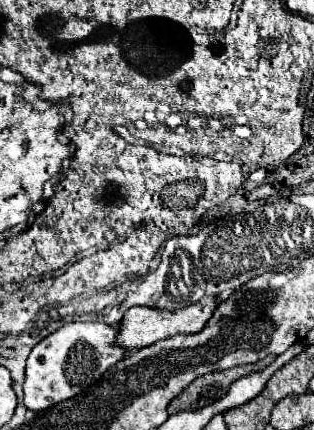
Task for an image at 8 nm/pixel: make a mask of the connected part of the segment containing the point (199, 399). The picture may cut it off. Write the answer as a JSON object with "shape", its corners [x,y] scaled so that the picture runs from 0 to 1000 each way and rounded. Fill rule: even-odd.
{"shape":[[[850,828],[838,833],[831,842],[818,847],[787,847],[787,851],[755,851],[755,856],[736,856],[736,860],[704,860],[704,865],[672,865],[672,870],[653,870],[627,884],[615,884],[589,907],[583,916],[570,916],[545,940],[538,940],[538,963],[564,963],[576,953],[640,953],[653,949],[659,940],[678,940],[691,935],[697,926],[710,926],[729,907],[729,898],[799,870],[799,865],[818,865],[818,860],[838,860],[850,856],[863,842],[876,837],[876,828]]]}

